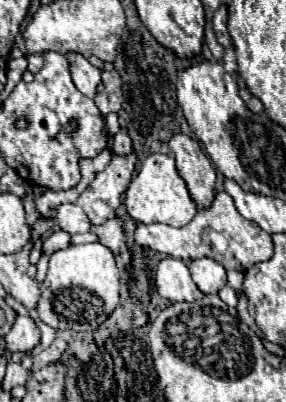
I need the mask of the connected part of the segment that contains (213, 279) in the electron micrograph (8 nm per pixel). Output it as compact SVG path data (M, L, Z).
M196 259L190 265L190 273L194 283L202 293L218 293L226 285L226 271L220 263L212 259Z

